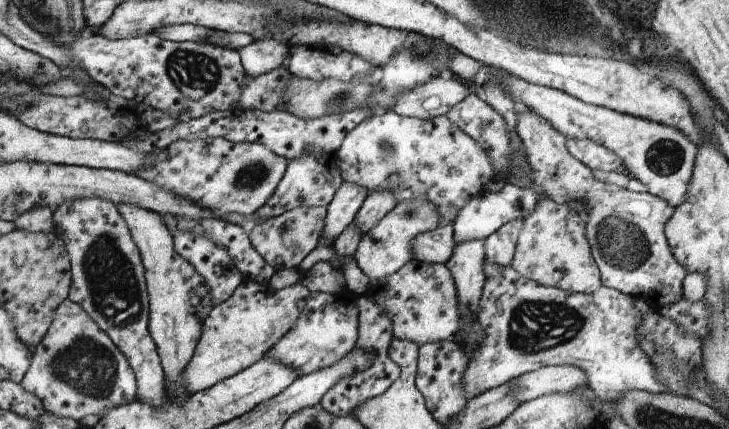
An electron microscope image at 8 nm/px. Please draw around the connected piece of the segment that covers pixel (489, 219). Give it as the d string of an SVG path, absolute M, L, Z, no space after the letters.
M505 184L505 187L496 193L488 192L482 196L472 198L470 202L456 216L453 224L455 230L456 245L470 242L471 240L484 240L502 228L504 224L512 220L525 219L536 209L541 194L535 187L520 188L513 184Z

